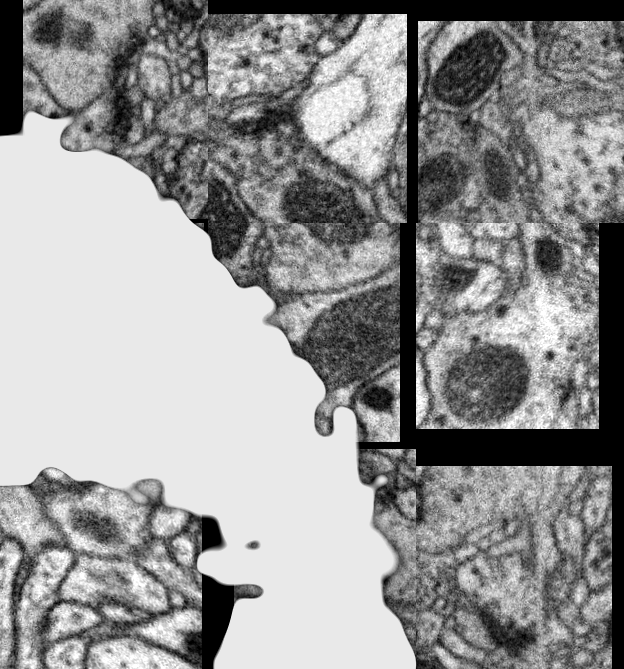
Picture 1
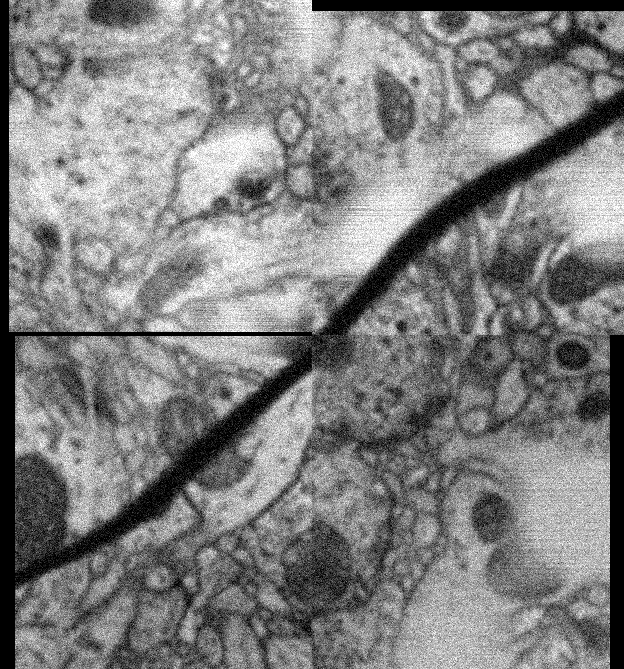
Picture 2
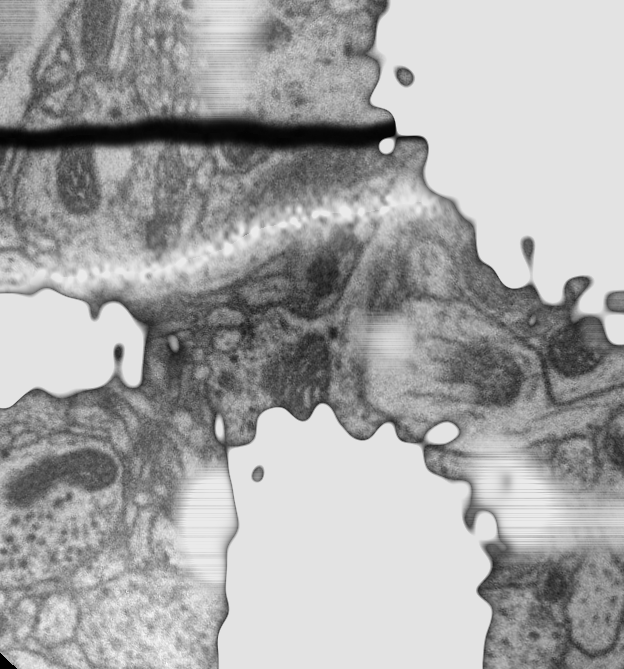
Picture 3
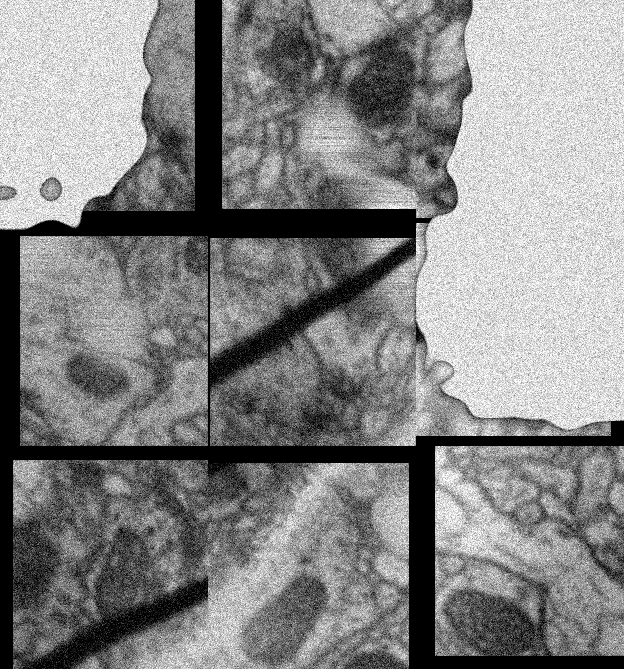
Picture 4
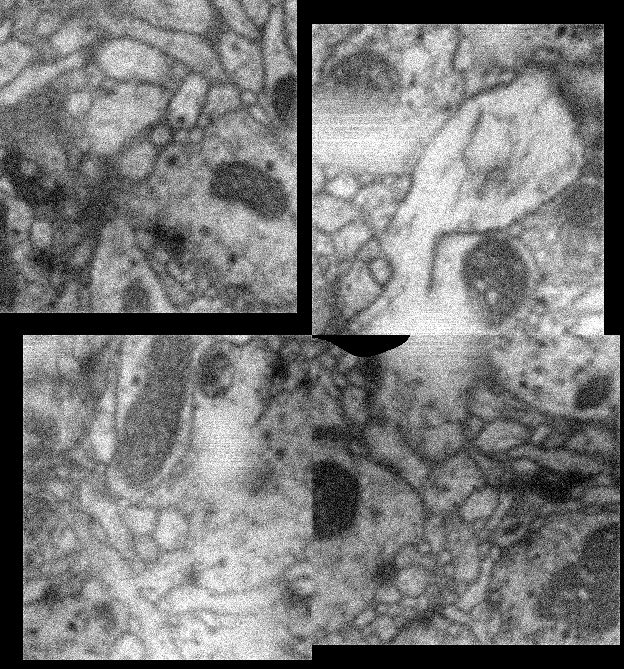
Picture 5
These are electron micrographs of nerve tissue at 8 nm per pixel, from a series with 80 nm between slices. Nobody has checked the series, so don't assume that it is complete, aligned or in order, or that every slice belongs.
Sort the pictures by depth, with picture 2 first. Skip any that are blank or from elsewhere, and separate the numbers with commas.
2, 3, 5, 4, 1

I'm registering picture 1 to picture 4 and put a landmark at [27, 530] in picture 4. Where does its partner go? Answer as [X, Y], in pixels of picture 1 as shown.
[324, 183]

